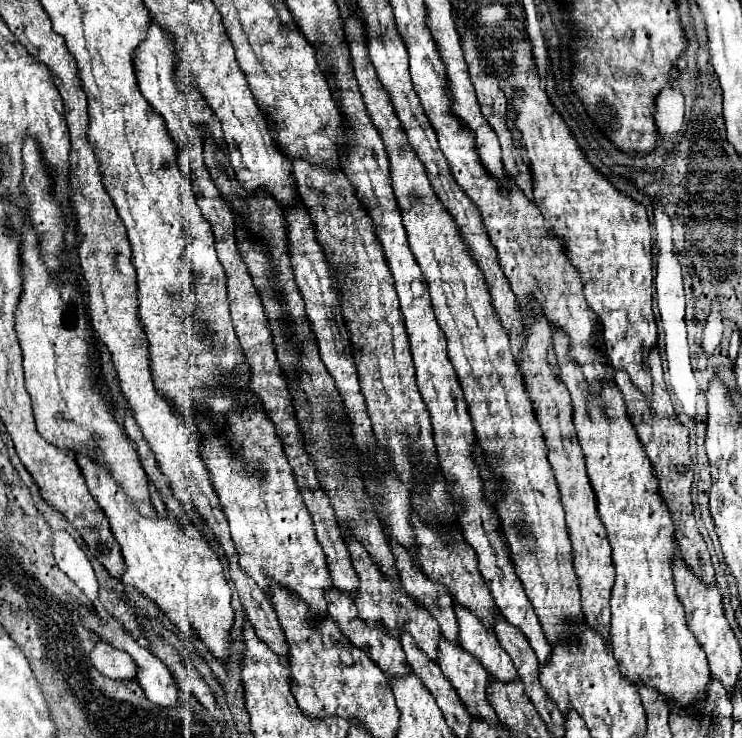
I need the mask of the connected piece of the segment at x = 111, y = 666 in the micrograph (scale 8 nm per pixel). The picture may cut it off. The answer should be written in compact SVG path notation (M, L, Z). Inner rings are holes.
M99 641L91 651L93 665L111 679L135 679L137 665L135 661L121 649L115 649L107 641Z

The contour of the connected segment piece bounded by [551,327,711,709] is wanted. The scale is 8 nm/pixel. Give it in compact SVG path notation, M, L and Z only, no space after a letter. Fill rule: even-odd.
M553 329L553 351L557 357L557 367L561 371L561 381L571 393L573 401L573 423L577 431L577 439L581 443L581 449L585 453L587 461L587 475L591 481L591 487L597 497L597 513L601 523L605 525L605 533L609 539L609 545L613 549L613 567L615 567L615 585L611 589L611 643L613 643L613 655L621 661L621 673L629 677L633 683L643 681L645 685L651 685L659 689L661 693L673 697L683 707L697 707L701 709L699 701L703 701L705 685L709 681L709 663L705 657L705 651L701 649L697 637L687 625L685 609L675 595L673 587L673 575L671 575L671 557L673 557L673 521L671 513L661 499L659 481L653 473L653 465L645 453L645 447L641 445L641 439L637 437L637 431L633 429L633 421L625 409L625 401L621 397L621 391L607 381L601 389L601 393L593 395L589 391L589 385L581 373L581 365L571 359L571 341L565 337L561 329Z

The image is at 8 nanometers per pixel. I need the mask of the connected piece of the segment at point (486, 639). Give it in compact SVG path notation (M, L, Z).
M453 601L453 605L457 615L457 625L459 625L459 643L463 645L463 649L475 653L477 659L485 665L485 669L489 669L489 675L501 681L517 679L513 661L497 641L493 629L485 627L485 623L475 613L471 613L465 605L457 601Z

